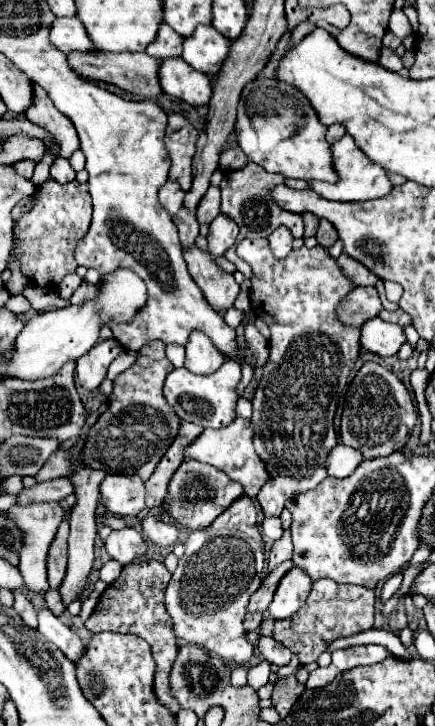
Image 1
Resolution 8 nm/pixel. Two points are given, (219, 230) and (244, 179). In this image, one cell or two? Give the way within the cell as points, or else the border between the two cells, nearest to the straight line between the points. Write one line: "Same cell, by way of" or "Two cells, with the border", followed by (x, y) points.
Two cells, with the border (221, 214), (228, 215), (229, 218), (232, 218), (238, 224), (239, 235), (236, 239), (235, 244)

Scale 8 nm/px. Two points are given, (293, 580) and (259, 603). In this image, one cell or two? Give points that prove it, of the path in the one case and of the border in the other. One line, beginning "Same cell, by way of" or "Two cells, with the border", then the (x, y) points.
Two cells, with the border (268, 610), (268, 607), (272, 602), (274, 593), (278, 588), (278, 583), (280, 582), (280, 579), (292, 567), (295, 566)

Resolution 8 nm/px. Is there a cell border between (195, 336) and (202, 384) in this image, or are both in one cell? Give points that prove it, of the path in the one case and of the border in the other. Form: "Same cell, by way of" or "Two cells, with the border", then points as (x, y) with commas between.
Two cells, with the border (184, 367), (192, 373), (196, 373), (196, 375), (211, 375), (222, 366), (222, 363), (227, 358)

